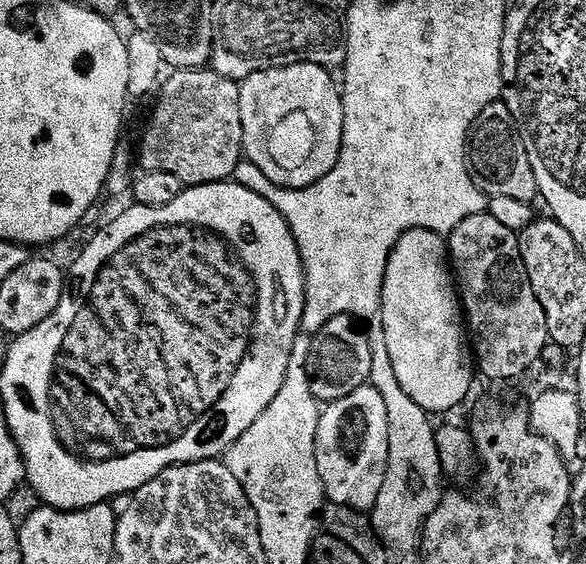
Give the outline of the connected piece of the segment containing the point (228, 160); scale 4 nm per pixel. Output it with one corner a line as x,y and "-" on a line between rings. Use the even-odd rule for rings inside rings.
212,67
170,72
156,94
158,97
153,105
153,114
150,115
149,122
145,125
145,134
141,137
140,168
146,173
167,171
175,175
175,179
179,179
185,187
230,180
245,152
243,123
239,115
240,94
241,86
238,82
219,75

